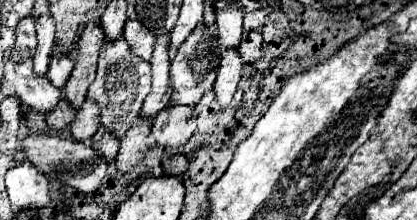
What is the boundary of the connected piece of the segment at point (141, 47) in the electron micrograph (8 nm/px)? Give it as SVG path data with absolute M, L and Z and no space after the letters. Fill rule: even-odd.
M127 19L123 37L127 37L127 43L135 51L135 55L139 55L141 59L147 59L147 61L151 59L153 45L155 45L155 35L147 27L143 27L141 21Z

